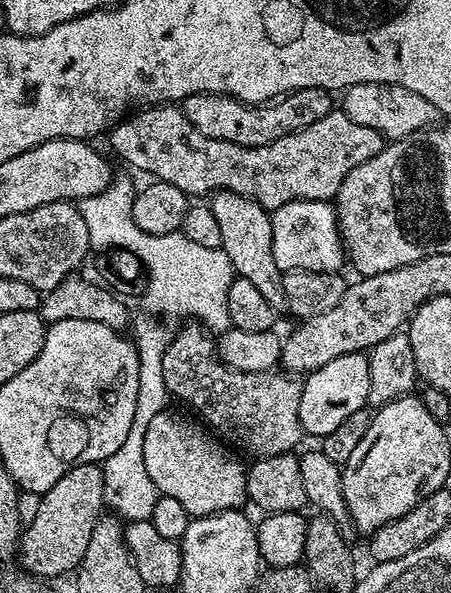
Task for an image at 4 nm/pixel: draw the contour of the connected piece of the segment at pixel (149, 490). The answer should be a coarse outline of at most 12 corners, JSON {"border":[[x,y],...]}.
{"border":[[167,335],[136,337],[139,398],[119,450],[104,457],[103,494],[122,521],[149,520],[159,495],[143,466],[143,434],[171,397]]}

